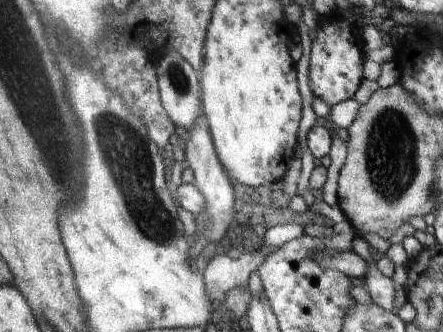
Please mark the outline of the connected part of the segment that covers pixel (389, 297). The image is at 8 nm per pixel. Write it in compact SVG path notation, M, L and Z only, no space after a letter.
M356 239L359 247L354 251L362 256L366 262L370 265L370 273L365 277L363 281L364 288L370 293L372 301L382 309L398 315L398 309L395 308L395 292L398 280L396 278L384 277L378 267L376 267L376 261L372 259L368 252L369 244L364 239Z

